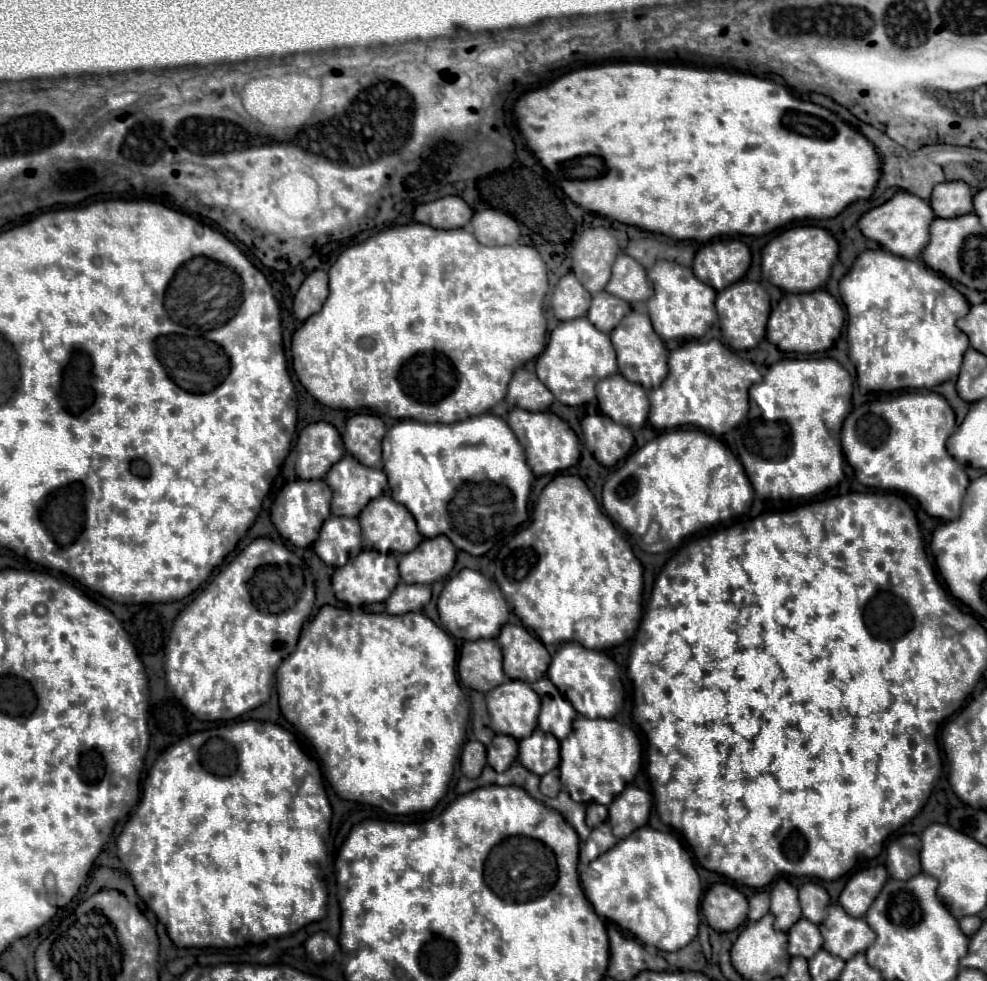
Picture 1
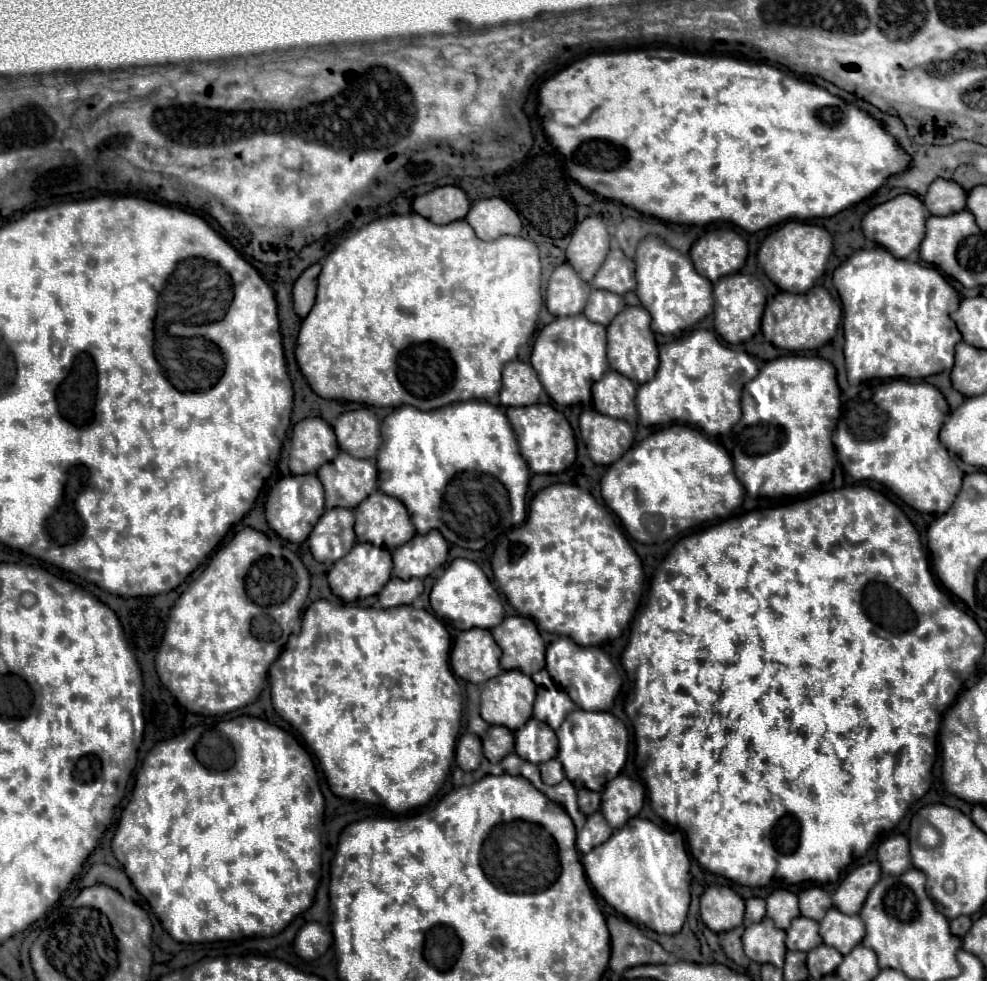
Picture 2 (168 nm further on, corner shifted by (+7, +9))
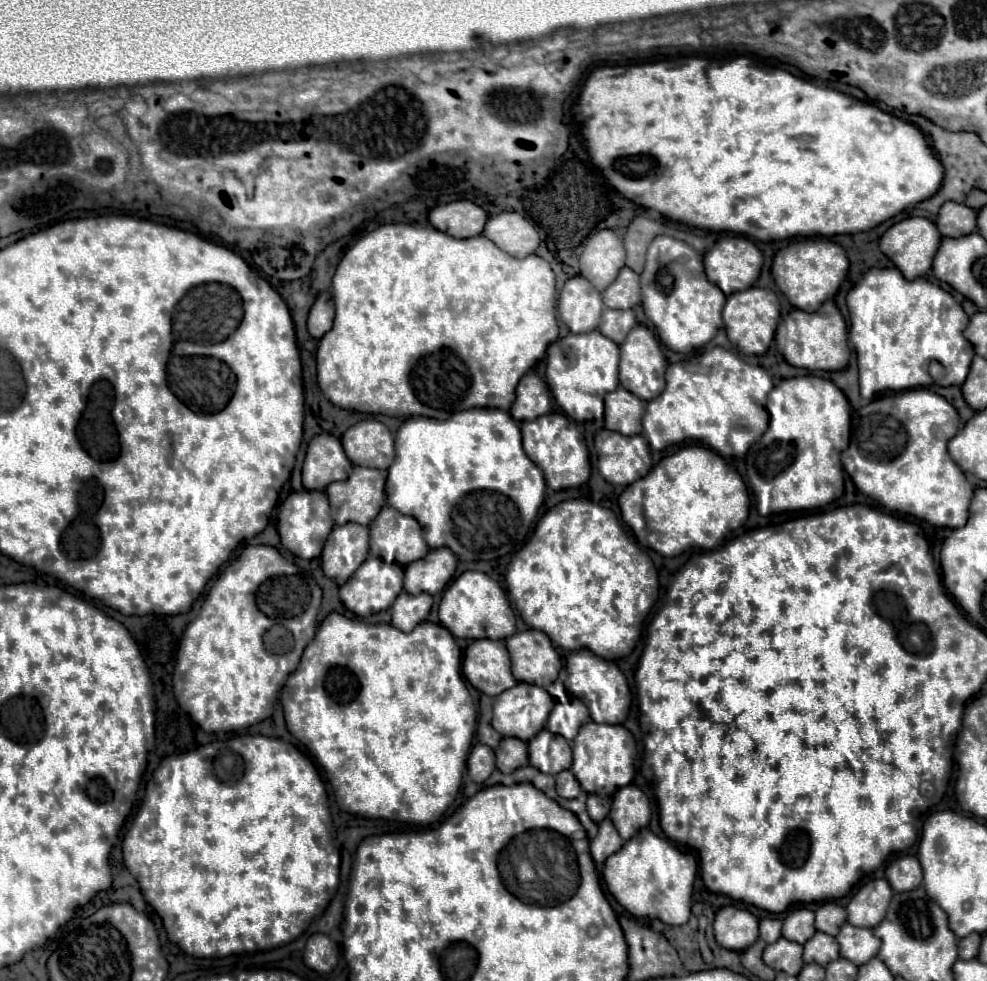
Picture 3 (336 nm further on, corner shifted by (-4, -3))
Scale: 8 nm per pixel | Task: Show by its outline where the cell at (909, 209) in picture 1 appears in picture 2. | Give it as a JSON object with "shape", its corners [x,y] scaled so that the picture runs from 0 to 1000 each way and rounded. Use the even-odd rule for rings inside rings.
{"shape":[[[911,198],[909,202],[899,204],[880,214],[872,224],[872,232],[880,245],[899,253],[905,261],[919,263],[931,253],[937,241],[937,224],[939,224],[939,212],[935,212],[935,206],[925,198]]]}

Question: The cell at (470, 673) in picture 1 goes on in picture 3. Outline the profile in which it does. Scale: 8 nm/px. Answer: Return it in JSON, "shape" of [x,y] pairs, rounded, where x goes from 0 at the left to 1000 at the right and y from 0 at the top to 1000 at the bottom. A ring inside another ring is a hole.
{"shape":[[[480,652],[472,661],[468,685],[482,703],[494,709],[505,709],[523,697],[517,685],[517,669],[509,652]]]}

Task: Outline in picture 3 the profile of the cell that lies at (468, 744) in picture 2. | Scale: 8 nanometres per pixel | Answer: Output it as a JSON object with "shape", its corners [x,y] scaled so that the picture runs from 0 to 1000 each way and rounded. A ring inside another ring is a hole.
{"shape":[[[482,758],[476,767],[474,773],[474,789],[482,799],[488,799],[490,795],[496,793],[498,785],[503,783],[501,779],[501,765],[492,762],[492,758]]]}

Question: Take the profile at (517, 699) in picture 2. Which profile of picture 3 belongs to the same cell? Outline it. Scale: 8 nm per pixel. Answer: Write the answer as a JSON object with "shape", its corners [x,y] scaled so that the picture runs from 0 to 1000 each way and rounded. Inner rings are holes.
{"shape":[[[525,695],[521,701],[503,709],[498,740],[509,750],[521,750],[521,752],[527,752],[527,754],[535,756],[553,740],[553,734],[555,734],[555,728],[559,724],[559,720],[561,720],[561,712],[551,701],[547,701],[543,697]]]}

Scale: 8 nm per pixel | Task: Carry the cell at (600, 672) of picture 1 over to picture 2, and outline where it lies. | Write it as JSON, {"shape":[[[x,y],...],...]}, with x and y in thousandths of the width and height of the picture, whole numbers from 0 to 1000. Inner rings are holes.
{"shape":[[[572,648],[554,659],[553,682],[560,695],[566,697],[591,724],[619,724],[621,714],[629,701],[629,689],[619,671],[609,661],[591,661]]]}

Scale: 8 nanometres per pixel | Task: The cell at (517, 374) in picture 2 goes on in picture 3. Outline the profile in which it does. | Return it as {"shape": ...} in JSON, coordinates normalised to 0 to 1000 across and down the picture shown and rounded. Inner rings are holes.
{"shape":[[[541,379],[529,383],[523,396],[523,408],[517,416],[521,428],[543,428],[545,424],[555,422],[557,414],[557,398],[553,396],[553,391]]]}

